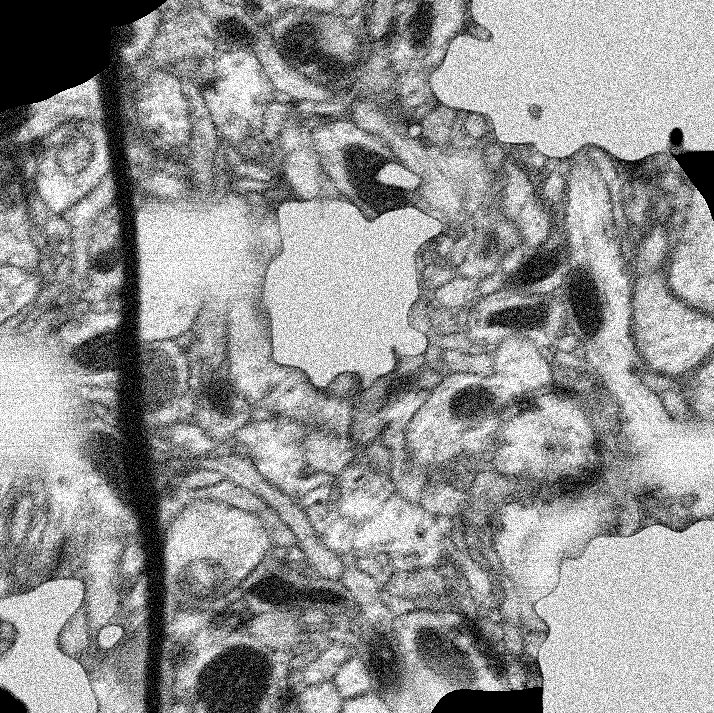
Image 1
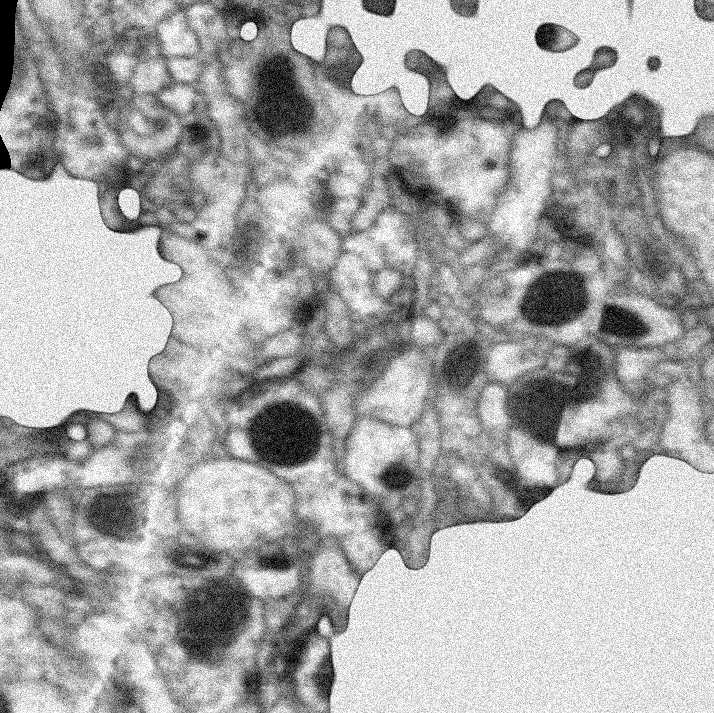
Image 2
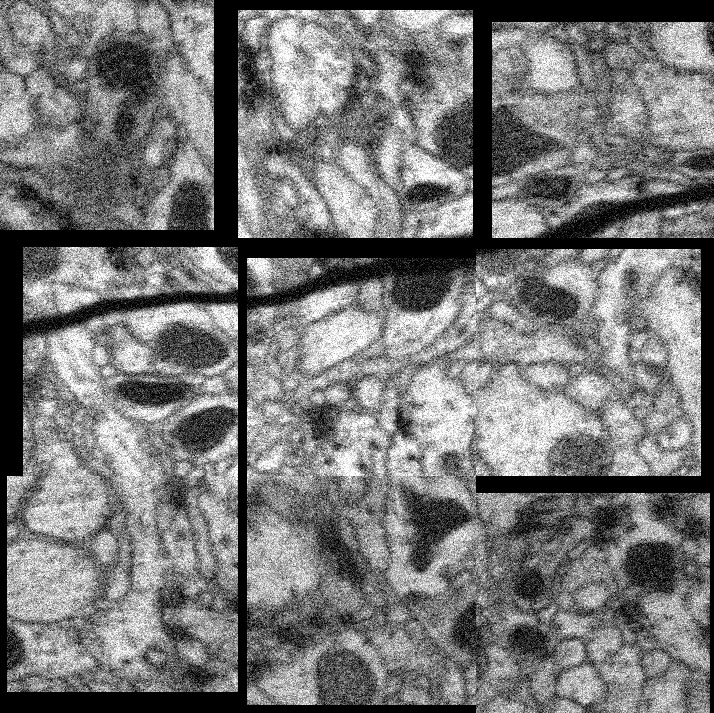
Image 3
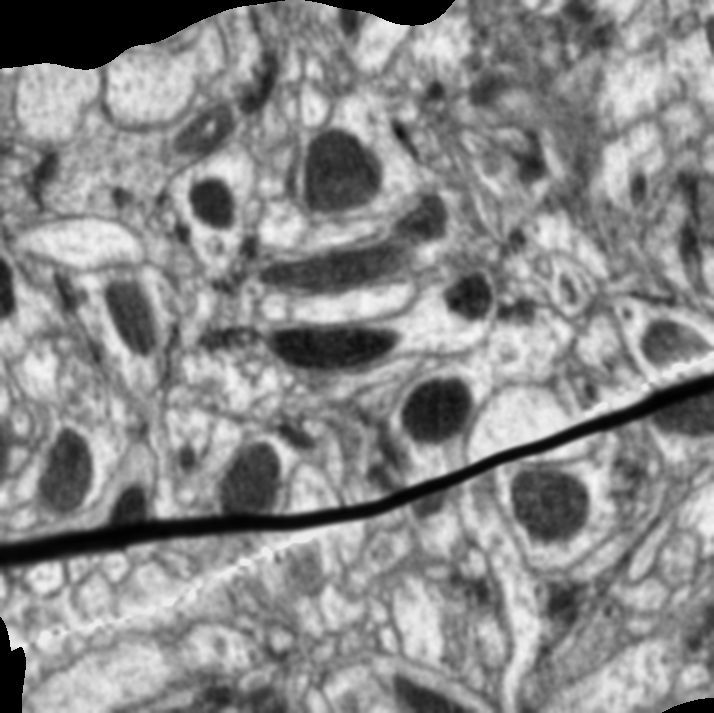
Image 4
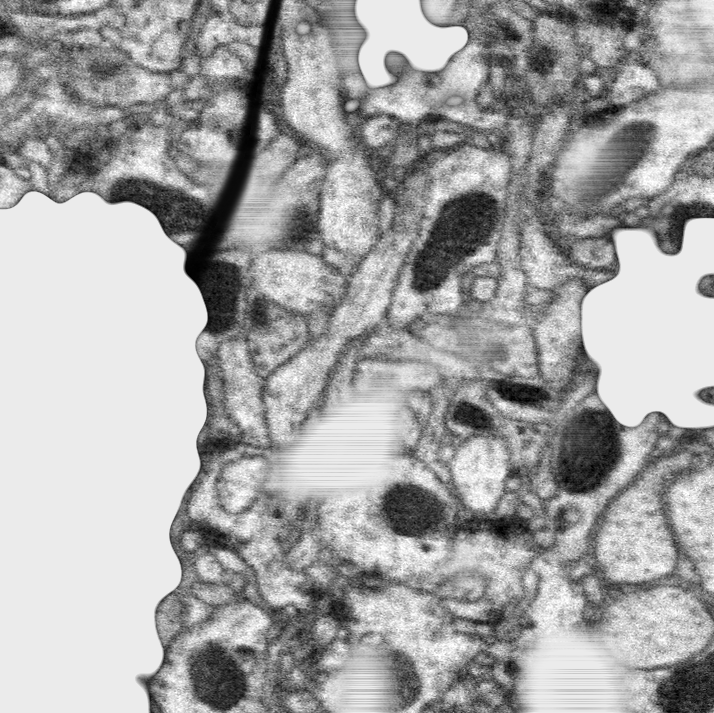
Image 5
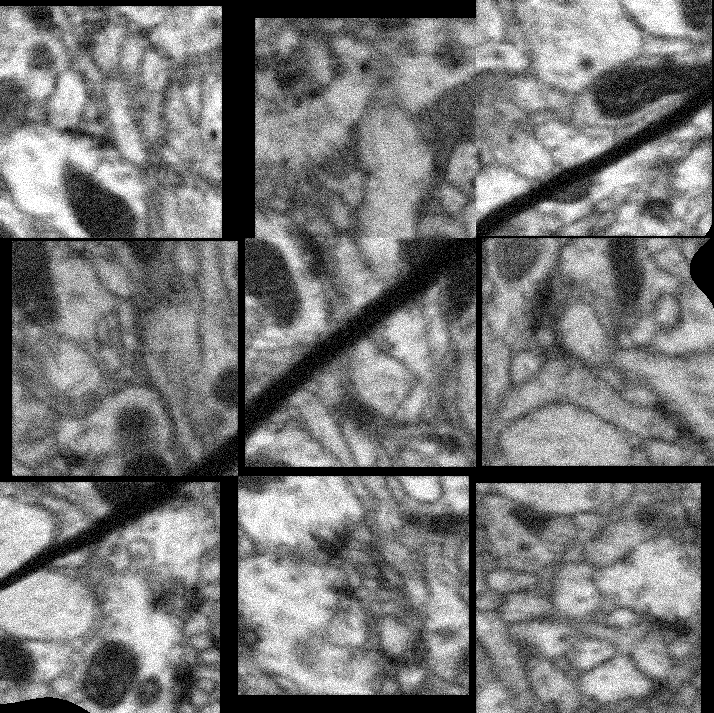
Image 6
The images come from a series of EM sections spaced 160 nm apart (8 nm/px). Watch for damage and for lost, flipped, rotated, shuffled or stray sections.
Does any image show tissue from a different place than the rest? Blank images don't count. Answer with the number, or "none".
none

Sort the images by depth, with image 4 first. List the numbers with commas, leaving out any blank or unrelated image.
4, 2, 3, 1, 5, 6

